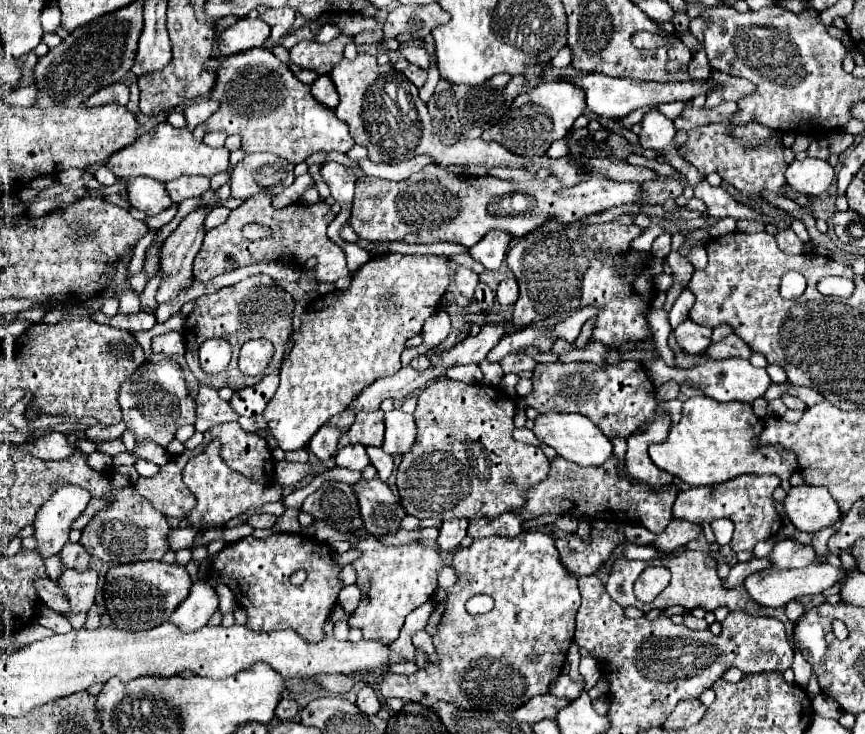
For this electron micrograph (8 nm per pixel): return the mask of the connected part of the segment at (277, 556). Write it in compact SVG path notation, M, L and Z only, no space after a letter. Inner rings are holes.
M274 533L268 539L244 537L226 545L212 557L206 583L210 587L216 587L218 583L230 587L236 603L248 613L248 629L294 629L306 641L314 643L322 639L324 623L330 617L332 607L338 603L338 593L344 587L340 571L342 565L334 561L334 551L328 543L318 543L314 537L304 539L300 533ZM300 569L306 571L308 577L302 585L292 585L290 575Z

